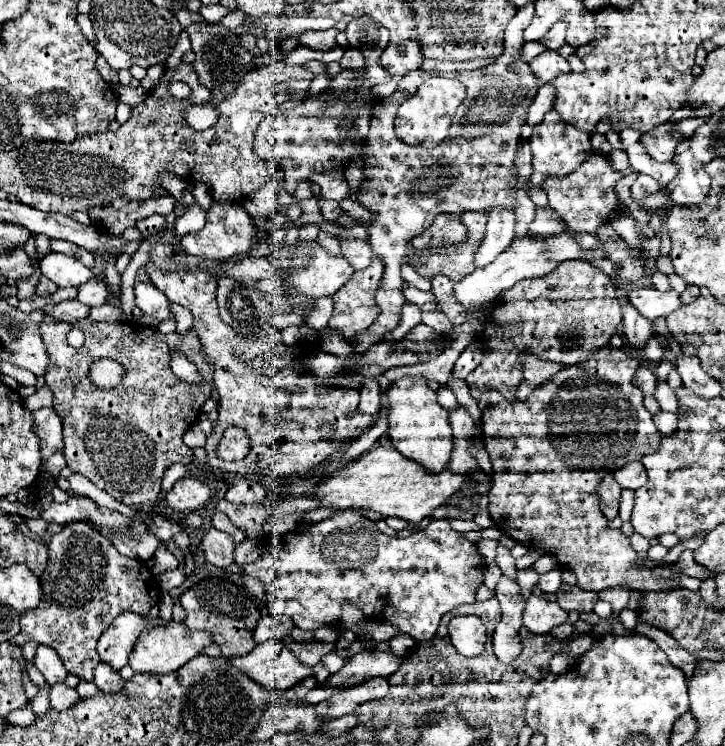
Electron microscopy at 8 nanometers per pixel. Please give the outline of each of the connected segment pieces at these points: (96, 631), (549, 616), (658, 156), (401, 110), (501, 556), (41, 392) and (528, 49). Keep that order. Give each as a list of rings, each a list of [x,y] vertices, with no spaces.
[[[85,522],[67,524],[49,542],[49,562],[41,576],[41,588],[43,588],[41,606],[33,608],[31,612],[23,612],[21,632],[11,642],[23,646],[25,642],[33,640],[37,644],[45,644],[53,648],[61,656],[67,672],[87,682],[93,680],[93,670],[101,662],[97,654],[97,640],[107,630],[111,620],[115,620],[125,610],[135,612],[139,616],[147,616],[149,610],[159,602],[159,586],[151,568],[147,564],[141,564],[139,560],[121,556],[113,548],[113,544],[109,544],[109,540],[101,532],[97,532],[97,528]]]
[[[529,596],[523,614],[523,626],[535,634],[549,634],[553,626],[563,622],[567,622],[567,612],[557,602],[549,602],[541,596]]]
[[[659,124],[641,136],[641,144],[645,146],[647,154],[659,162],[669,160],[675,154],[679,142],[683,142],[683,138],[671,132],[671,124]]]
[[[435,76],[429,84],[419,86],[419,90],[399,106],[394,121],[396,135],[409,145],[421,144],[426,148],[437,146],[441,140],[445,140],[453,124],[453,116],[457,108],[463,104],[463,100],[465,86],[459,80]]]
[[[497,546],[497,558],[495,558],[497,566],[503,570],[505,576],[509,578],[515,578],[517,576],[517,566],[515,566],[515,558],[511,556],[511,550],[505,548],[505,546]]]
[[[43,386],[43,388],[37,388],[35,394],[31,394],[29,398],[25,398],[25,400],[23,400],[23,406],[25,406],[29,412],[35,412],[35,410],[39,410],[39,408],[51,408],[51,406],[53,406],[53,396],[51,396],[49,388]]]
[[[527,42],[521,49],[521,59],[525,62],[530,62],[533,58],[546,50],[547,49],[541,46],[539,42]]]

